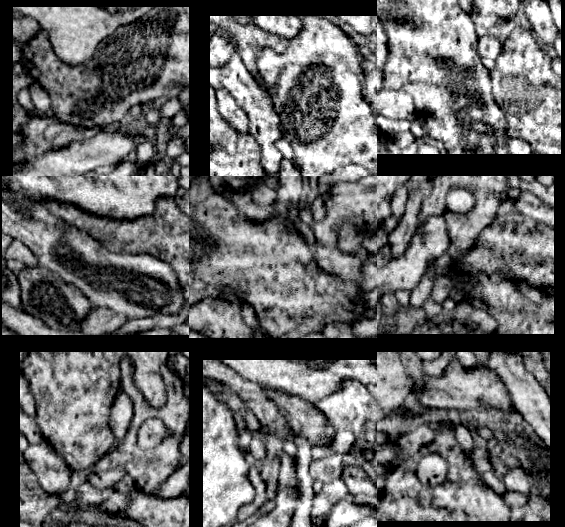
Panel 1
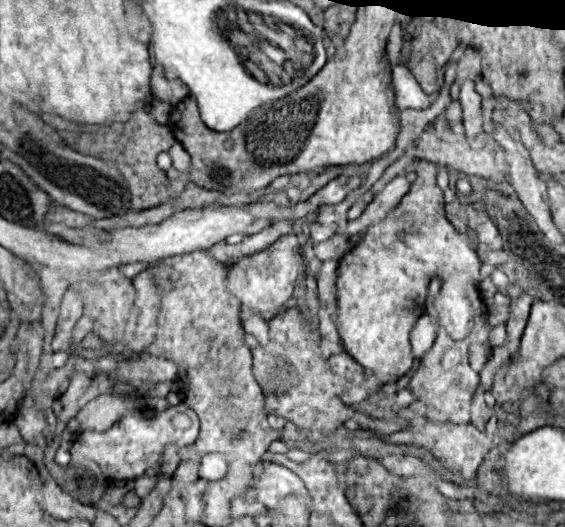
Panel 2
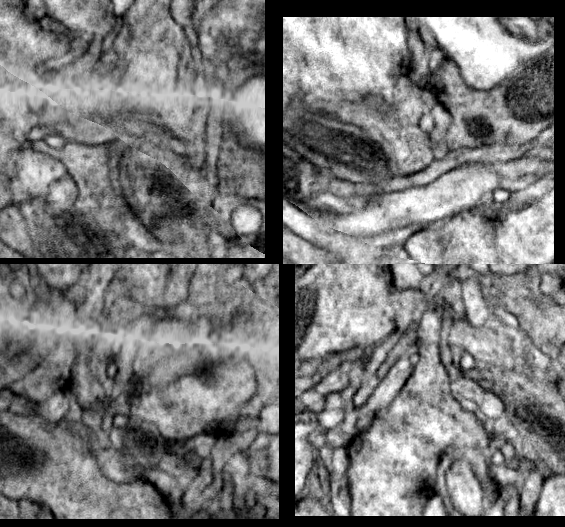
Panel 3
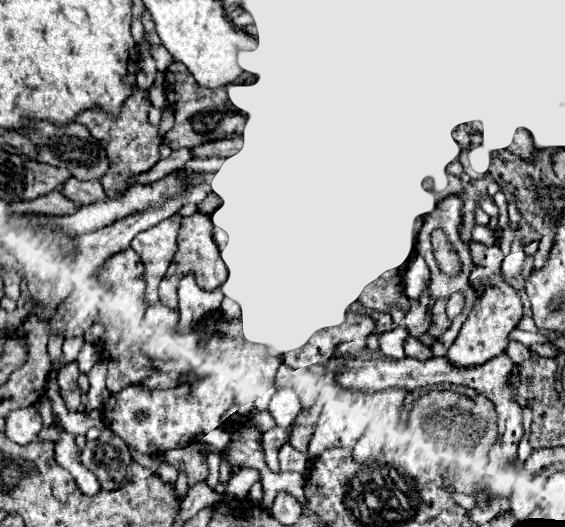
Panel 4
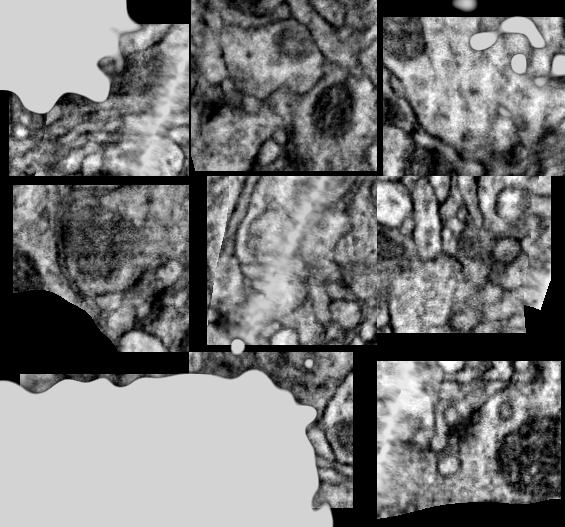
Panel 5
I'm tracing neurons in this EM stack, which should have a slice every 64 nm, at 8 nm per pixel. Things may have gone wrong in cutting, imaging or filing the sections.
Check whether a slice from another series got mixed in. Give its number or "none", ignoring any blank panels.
none

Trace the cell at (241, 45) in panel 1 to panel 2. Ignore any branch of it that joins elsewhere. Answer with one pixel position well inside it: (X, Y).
(369, 485)

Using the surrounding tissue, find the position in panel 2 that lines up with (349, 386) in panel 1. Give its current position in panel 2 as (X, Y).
(100, 263)

